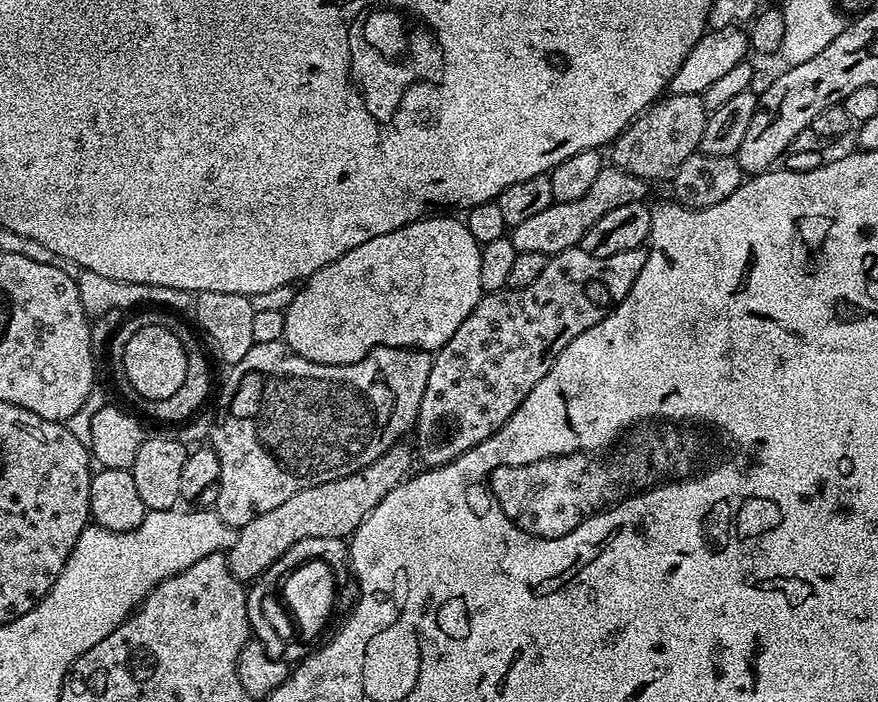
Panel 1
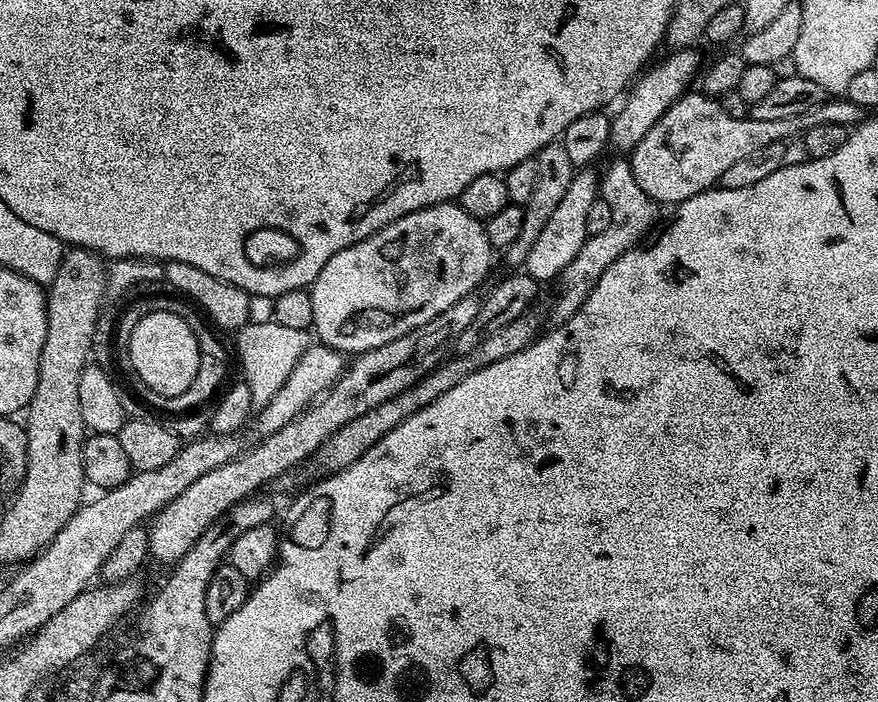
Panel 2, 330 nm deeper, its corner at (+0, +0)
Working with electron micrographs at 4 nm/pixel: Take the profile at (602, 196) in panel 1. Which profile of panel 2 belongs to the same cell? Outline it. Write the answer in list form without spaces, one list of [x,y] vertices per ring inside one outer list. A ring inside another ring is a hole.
[[[692,90],[675,100],[666,114],[662,114],[662,118],[658,118],[658,122],[650,126],[646,138],[642,138],[642,142],[638,142],[638,146],[632,149],[632,173],[638,186],[642,186],[642,190],[646,190],[646,194],[650,194],[657,205],[675,206],[686,198],[694,198],[694,194],[702,194],[717,187],[727,168],[757,150],[771,144],[791,141],[812,126],[855,126],[861,120],[862,110],[847,98],[825,99],[814,110],[808,110],[806,114],[798,114],[794,118],[734,118],[723,109],[719,99],[703,91]]]

